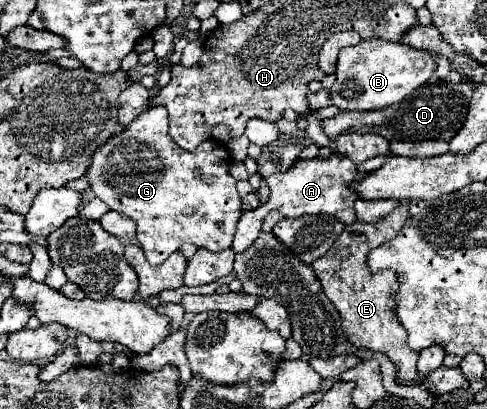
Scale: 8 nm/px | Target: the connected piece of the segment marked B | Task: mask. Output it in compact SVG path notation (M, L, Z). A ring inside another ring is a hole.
M369 39L359 45L345 47L337 61L337 79L331 87L333 105L345 111L373 111L403 101L411 91L421 87L435 71L435 61L429 51L411 49L405 43L391 43L385 39Z

